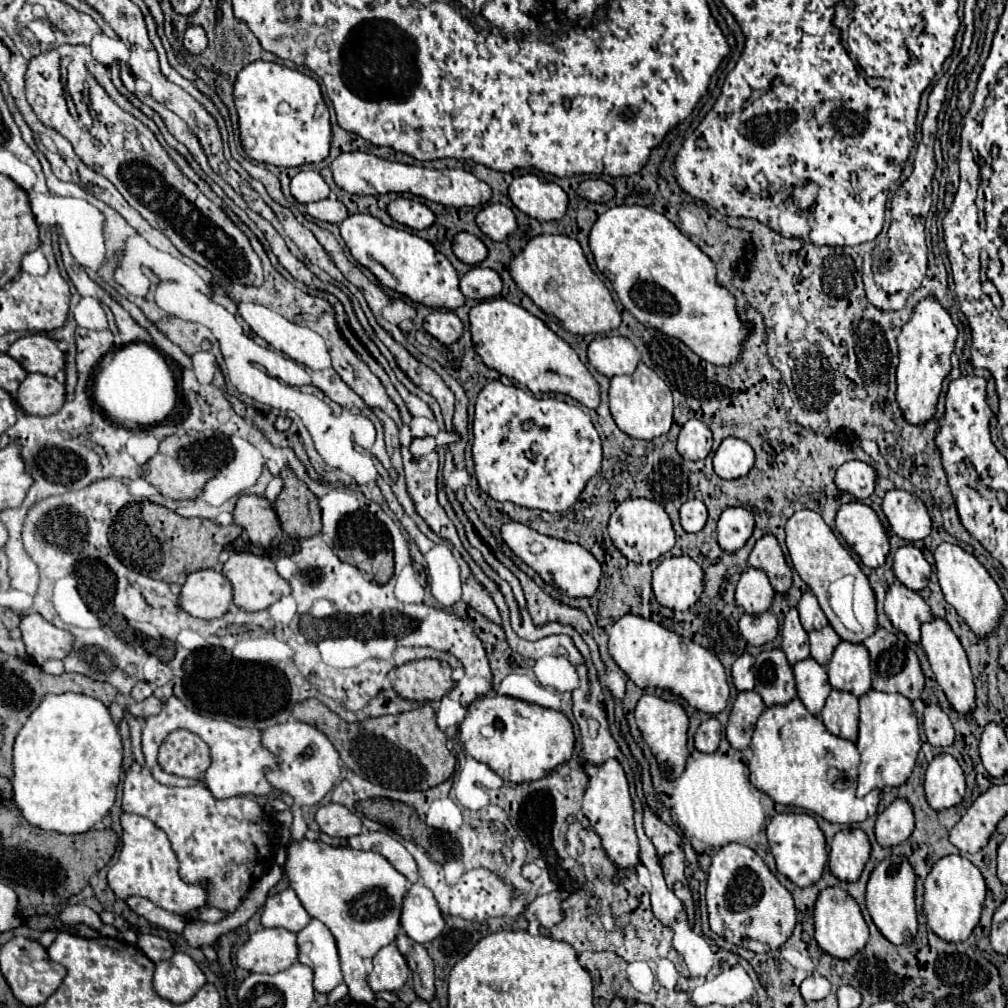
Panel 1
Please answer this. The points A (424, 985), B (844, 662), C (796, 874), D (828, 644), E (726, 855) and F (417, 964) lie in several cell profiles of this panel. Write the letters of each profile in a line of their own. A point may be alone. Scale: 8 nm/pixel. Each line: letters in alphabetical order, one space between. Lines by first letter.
A F
B
C
D
E

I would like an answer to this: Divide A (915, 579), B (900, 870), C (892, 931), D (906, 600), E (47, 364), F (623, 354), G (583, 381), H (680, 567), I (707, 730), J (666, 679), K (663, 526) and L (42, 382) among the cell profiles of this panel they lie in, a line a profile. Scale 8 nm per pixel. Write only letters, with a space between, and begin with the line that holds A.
A
B C
D
E
F
G
H
I
J
K
L

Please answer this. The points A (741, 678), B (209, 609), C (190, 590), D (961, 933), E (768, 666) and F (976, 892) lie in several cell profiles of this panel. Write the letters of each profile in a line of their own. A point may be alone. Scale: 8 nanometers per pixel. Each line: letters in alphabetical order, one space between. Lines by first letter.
A
B C
D F
E

